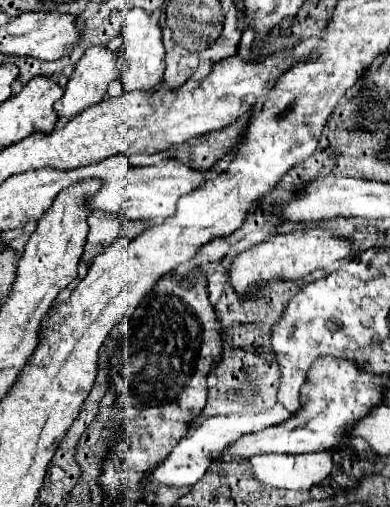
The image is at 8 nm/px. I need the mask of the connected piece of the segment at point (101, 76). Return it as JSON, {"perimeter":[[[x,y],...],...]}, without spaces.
{"perimeter":[[[89,48],[81,62],[77,62],[69,82],[67,82],[67,88],[65,88],[65,94],[61,100],[55,102],[55,112],[59,118],[73,118],[77,116],[79,112],[83,112],[85,108],[93,106],[93,104],[99,104],[105,100],[105,94],[107,94],[107,88],[109,84],[117,78],[117,52],[111,52],[107,48]]]}

